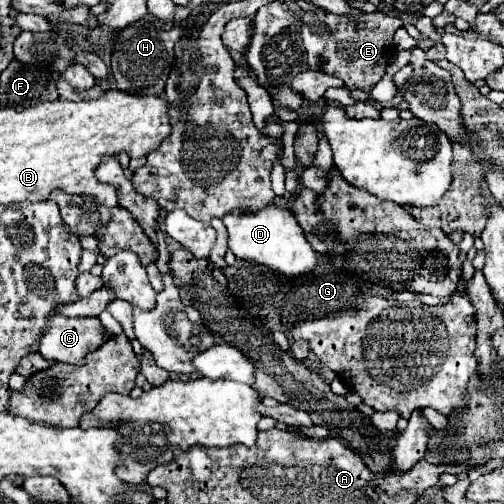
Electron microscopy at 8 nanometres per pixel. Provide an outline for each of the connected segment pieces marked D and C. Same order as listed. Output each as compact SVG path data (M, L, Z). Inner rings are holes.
M270 204L258 212L252 212L252 214L230 212L222 218L222 222L228 228L228 248L236 254L236 258L264 264L270 270L274 270L286 278L308 274L318 264L316 252L312 250L312 246L304 238L304 232L298 226L292 212L286 208L278 208L278 206Z
M48 316L48 328L38 338L38 354L50 362L82 364L84 356L106 340L106 330L98 318Z

